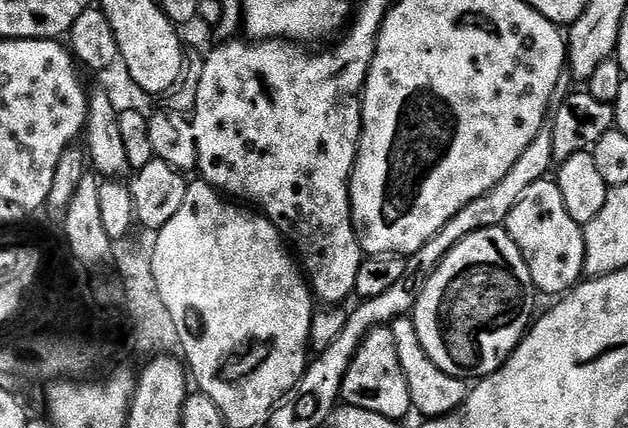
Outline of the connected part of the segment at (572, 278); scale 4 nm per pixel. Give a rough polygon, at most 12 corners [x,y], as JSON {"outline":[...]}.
{"outline":[[555,180],[526,187],[503,228],[541,294],[585,276],[584,230]]}

